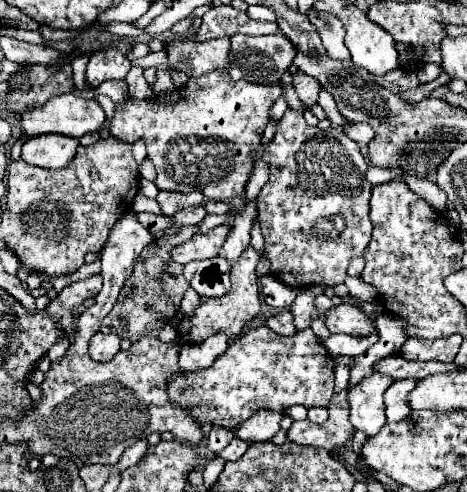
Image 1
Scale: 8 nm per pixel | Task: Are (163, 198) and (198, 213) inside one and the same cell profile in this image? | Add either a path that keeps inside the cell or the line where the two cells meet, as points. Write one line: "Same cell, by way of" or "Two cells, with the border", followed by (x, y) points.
Two cells, with the border (171, 217), (175, 215), (177, 211), (185, 209), (185, 207), (192, 207), (204, 204)

